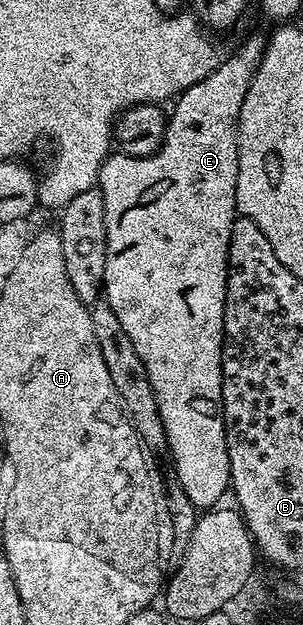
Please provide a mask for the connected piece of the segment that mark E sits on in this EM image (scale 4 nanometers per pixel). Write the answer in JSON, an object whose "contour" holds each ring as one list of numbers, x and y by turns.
{"contour":[[253,35,226,63,212,68,207,78,176,96,165,124,165,139,161,148,153,155,131,157,120,153,110,154,101,165,99,190,105,202,105,220,107,221,107,265,105,266,105,282,103,284,104,302,115,309,115,317,123,324,127,337,131,337,131,345,135,345,135,353,139,353,139,361,147,369,147,377,151,381,151,389,157,398,159,417,165,434,167,455,173,458,173,471,177,483,187,493,187,497,198,509,213,509,222,502,221,499,230,490,229,474,231,465,227,457,227,441,225,440,225,414,221,411,221,344,225,342,225,282,229,276,229,238,233,228,233,220,238,218,235,201,235,185,237,184,237,118,243,105,243,97,247,97,247,89,265,56,266,36]]}

